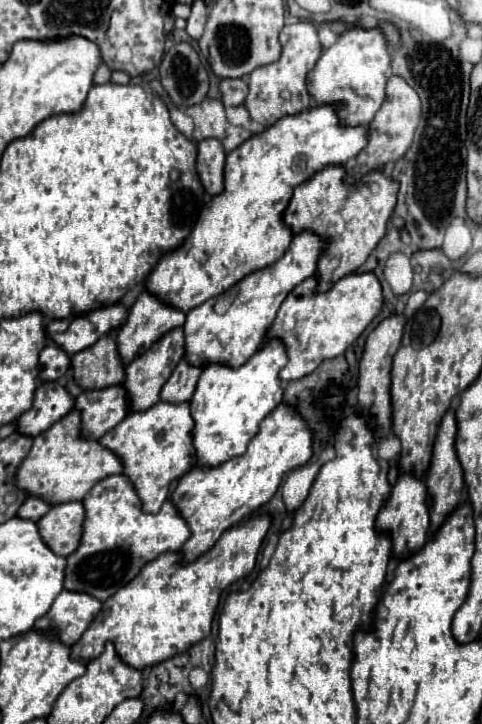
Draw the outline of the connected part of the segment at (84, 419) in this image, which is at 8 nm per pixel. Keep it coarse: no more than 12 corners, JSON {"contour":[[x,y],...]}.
{"contour":[[121,386],[75,398],[81,426],[101,438],[127,416]]}

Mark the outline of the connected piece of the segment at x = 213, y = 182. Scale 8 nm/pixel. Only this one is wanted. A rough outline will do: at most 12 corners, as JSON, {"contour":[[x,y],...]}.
{"contour":[[215,138],[197,144],[203,188],[223,192],[225,150]]}

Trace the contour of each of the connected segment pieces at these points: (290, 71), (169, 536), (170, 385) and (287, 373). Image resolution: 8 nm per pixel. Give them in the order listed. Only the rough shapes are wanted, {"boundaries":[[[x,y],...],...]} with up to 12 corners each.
{"boundaries":[[[309,22],[279,34],[281,58],[253,70],[243,104],[263,128],[311,108],[323,48]],[[125,474],[83,498],[65,590],[107,600],[191,536],[167,500],[145,514]],[[181,360],[161,390],[163,402],[189,402],[201,368]],[[373,272],[327,292],[313,276],[281,304],[263,344],[289,362],[281,382],[343,354],[383,304]]]}

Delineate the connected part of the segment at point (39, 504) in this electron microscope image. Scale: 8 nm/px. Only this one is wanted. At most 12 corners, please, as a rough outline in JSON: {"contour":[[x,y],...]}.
{"contour":[[29,496],[17,518],[33,518],[37,522],[47,514],[49,506],[35,496]]}

